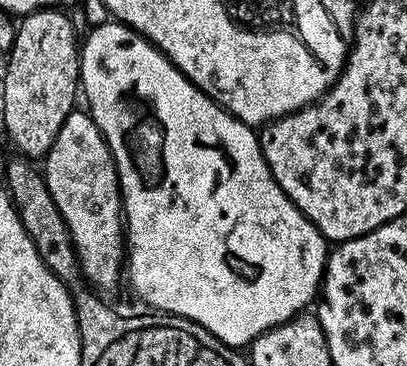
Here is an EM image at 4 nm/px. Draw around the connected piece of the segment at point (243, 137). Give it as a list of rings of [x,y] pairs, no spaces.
[[[120,22],[101,24],[89,37],[84,37],[79,48],[81,58],[80,91],[83,100],[89,103],[87,112],[93,117],[95,125],[102,132],[113,160],[117,164],[117,177],[121,187],[121,207],[123,209],[123,235],[127,263],[123,276],[129,280],[129,288],[141,300],[150,304],[150,309],[161,314],[181,317],[206,328],[209,333],[238,350],[252,345],[256,336],[262,336],[269,328],[285,324],[294,316],[304,313],[309,303],[318,299],[321,281],[325,278],[325,263],[331,251],[325,235],[321,233],[303,213],[283,194],[279,182],[271,174],[263,158],[258,133],[250,125],[231,115],[203,90],[199,90],[169,61],[155,45],[140,36],[134,28]]]

